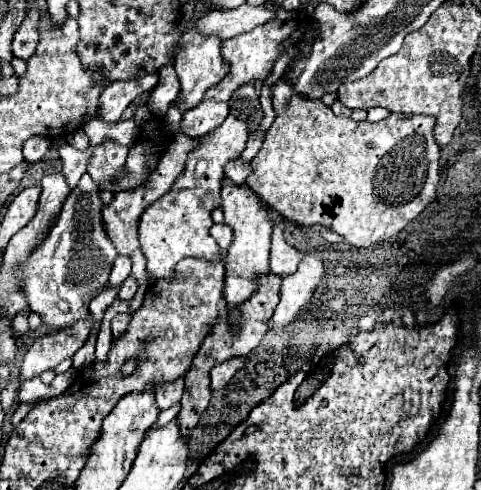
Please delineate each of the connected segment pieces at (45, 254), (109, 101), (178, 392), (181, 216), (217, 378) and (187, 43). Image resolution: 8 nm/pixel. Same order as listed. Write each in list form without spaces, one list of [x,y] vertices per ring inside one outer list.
[[[84,174],[66,198],[58,222],[50,230],[46,242],[32,254],[28,266],[20,266],[20,290],[24,290],[30,310],[40,314],[46,328],[60,330],[88,318],[92,292],[98,290],[110,276],[118,254],[102,228],[102,206],[96,182]]]
[[[158,74],[142,76],[138,80],[130,82],[114,82],[112,86],[106,86],[100,94],[100,114],[98,118],[104,122],[116,122],[124,108],[142,92],[152,90],[158,84]]]
[[[176,378],[174,382],[164,382],[156,386],[156,404],[160,410],[170,408],[172,404],[180,402],[184,390],[184,378]]]
[[[229,115],[216,130],[198,138],[200,146],[196,146],[196,150],[188,154],[184,170],[180,172],[180,178],[172,184],[172,190],[160,196],[158,202],[152,202],[152,206],[148,206],[140,216],[138,240],[148,260],[148,270],[156,278],[170,278],[174,266],[186,256],[210,260],[220,256],[216,240],[210,236],[210,228],[214,224],[212,210],[220,206],[224,166],[230,158],[242,154],[248,140],[248,132],[250,124]]]
[[[230,358],[226,362],[220,362],[216,364],[212,370],[210,370],[210,378],[212,378],[212,390],[220,390],[224,388],[230,378],[242,368],[244,364],[244,358]]]
[[[196,20],[188,26],[186,34],[182,36],[182,48],[176,56],[176,62],[174,62],[174,68],[176,68],[176,74],[178,74],[178,80],[180,80],[180,94],[184,98],[184,102],[180,102],[180,110],[188,110],[192,106],[196,106],[204,92],[218,84],[226,74],[228,74],[228,62],[224,62],[222,58],[222,52],[220,52],[220,44],[222,44],[222,38],[216,38],[216,36],[204,36],[200,34],[200,30],[196,30]]]

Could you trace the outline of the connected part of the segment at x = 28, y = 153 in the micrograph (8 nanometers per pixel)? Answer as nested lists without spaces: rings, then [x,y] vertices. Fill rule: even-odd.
[[[32,136],[24,142],[22,152],[24,152],[24,158],[28,162],[38,162],[48,152],[48,148],[50,148],[50,142],[44,136]]]

